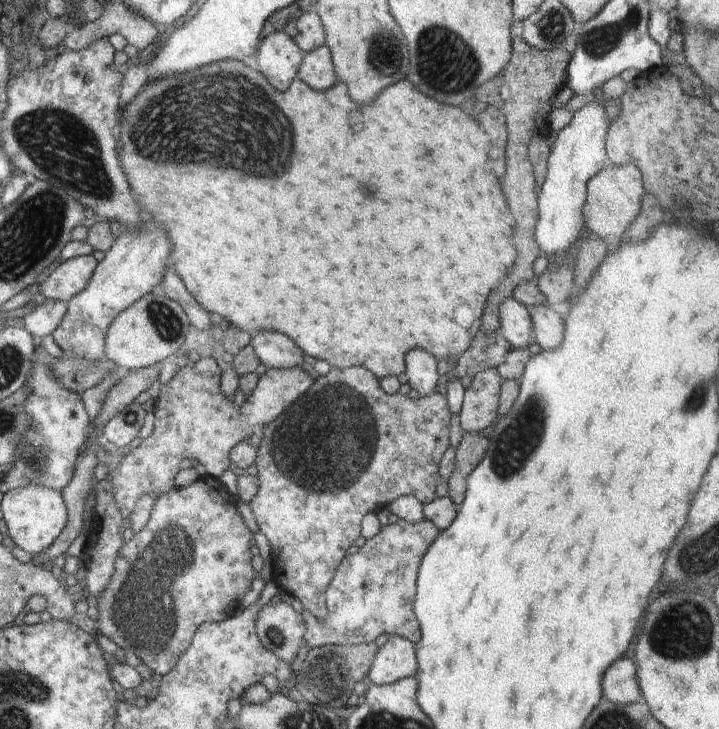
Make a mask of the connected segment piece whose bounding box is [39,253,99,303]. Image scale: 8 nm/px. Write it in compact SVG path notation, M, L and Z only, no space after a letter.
M92 253L62 261L39 285L39 292L46 299L56 299L67 303L86 288L98 263Z

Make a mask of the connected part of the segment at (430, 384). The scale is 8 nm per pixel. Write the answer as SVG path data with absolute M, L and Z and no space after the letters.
M410 350L405 356L405 373L412 390L421 397L430 395L436 390L440 375L438 374L438 358L425 350Z

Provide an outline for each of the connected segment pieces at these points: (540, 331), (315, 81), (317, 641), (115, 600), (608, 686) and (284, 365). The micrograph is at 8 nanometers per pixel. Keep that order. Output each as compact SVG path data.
M540 303L532 310L533 334L542 350L556 348L565 333L565 321L560 317L550 304Z
M326 44L303 55L297 78L317 91L328 90L339 82Z
M426 518L417 523L409 523L399 519L397 522L388 523L382 527L374 538L365 540L358 552L354 552L342 560L342 564L337 568L338 572L335 572L334 578L326 589L324 599L328 613L325 621L318 622L308 609L303 609L301 612L307 628L303 646L315 649L324 645L366 644L374 642L380 634L400 635L416 646L421 640L419 620L412 608L414 596L417 595L416 572L418 572L426 550L434 542L439 532L439 528Z
M210 474L200 477L196 482L187 487L176 486L176 488L162 493L154 501L149 520L145 527L140 532L134 533L129 542L123 544L122 548L118 551L115 560L115 569L111 574L111 581L106 585L101 597L97 600L99 608L98 621L96 622L97 633L108 636L122 650L131 651L136 654L143 660L146 666L152 668L154 673L167 675L175 667L176 660L180 658L183 652L187 651L194 633L202 623L219 623L220 621L233 617L235 612L242 607L240 600L250 590L250 584L252 584L252 580L257 576L254 569L252 569L253 555L250 551L254 533L250 531L244 519L242 519L242 515L236 509L237 499L236 496L229 495L224 491L220 481Z
M622 656L606 669L602 679L602 694L602 698L616 704L645 702L632 659Z
M260 331L256 337L252 337L250 346L254 347L257 357L268 369L291 369L301 367L304 362L303 350L288 336L276 331Z

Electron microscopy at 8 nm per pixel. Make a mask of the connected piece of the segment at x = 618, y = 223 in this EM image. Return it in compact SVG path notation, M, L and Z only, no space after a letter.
M635 164L608 165L587 182L585 225L590 232L611 243L620 240L639 213L644 193L642 173Z

